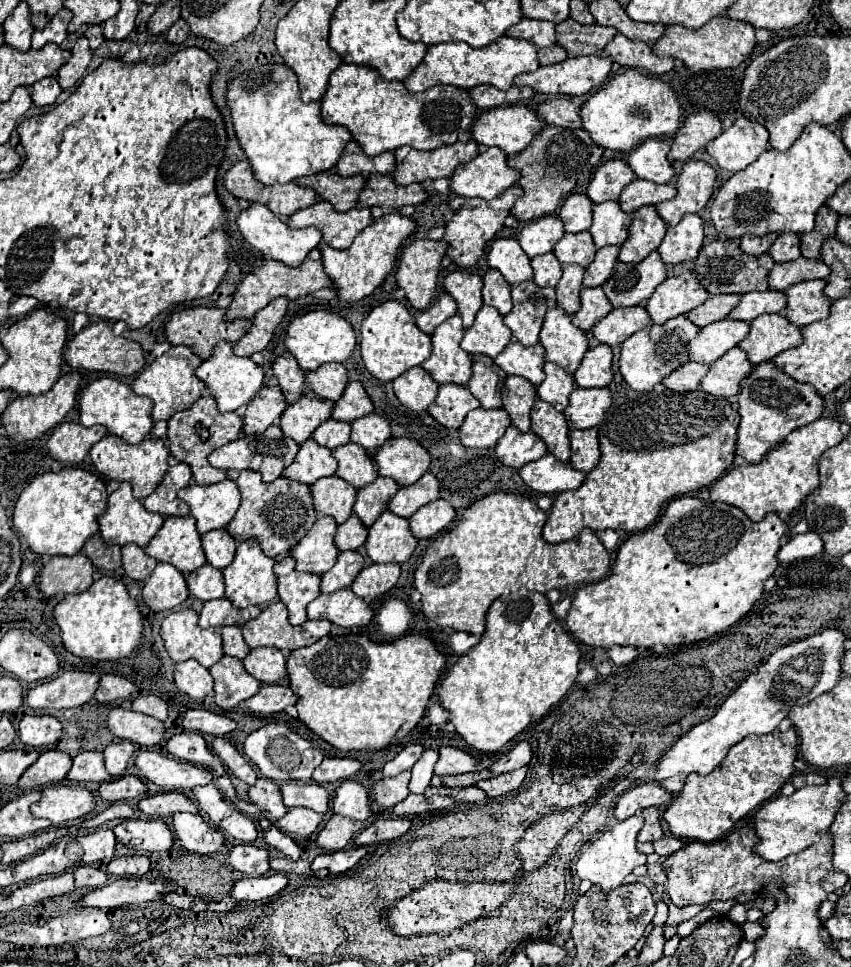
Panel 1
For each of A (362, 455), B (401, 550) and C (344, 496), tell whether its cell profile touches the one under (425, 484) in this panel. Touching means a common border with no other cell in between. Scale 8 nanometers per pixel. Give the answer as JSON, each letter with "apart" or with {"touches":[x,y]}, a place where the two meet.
{"A":"apart","B":{"touches":[396,514]},"C":"apart"}

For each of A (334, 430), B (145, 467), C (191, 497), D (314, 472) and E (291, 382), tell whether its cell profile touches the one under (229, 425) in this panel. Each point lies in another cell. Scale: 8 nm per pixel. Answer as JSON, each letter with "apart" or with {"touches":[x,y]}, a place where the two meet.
{"A":"apart","B":{"touches":[167,446]},"C":{"touches":[211,483]},"D":"apart","E":"apart"}

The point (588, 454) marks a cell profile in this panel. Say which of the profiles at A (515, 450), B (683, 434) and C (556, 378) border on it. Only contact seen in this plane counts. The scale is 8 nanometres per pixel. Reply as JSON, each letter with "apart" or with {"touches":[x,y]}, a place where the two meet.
{"A":"apart","B":{"touches":[599,448]},"C":"apart"}

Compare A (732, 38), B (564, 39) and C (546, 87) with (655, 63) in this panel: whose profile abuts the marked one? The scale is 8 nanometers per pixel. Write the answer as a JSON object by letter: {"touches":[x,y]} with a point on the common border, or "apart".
{"A":{"touches":[661,55]},"B":{"touches":[607,43]},"C":{"touches":[607,56]}}

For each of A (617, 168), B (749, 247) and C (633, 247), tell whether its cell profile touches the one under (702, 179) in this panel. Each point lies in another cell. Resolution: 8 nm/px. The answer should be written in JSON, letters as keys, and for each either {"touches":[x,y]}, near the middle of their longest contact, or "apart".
{"A":"apart","B":"apart","C":{"touches":[661,215]}}

